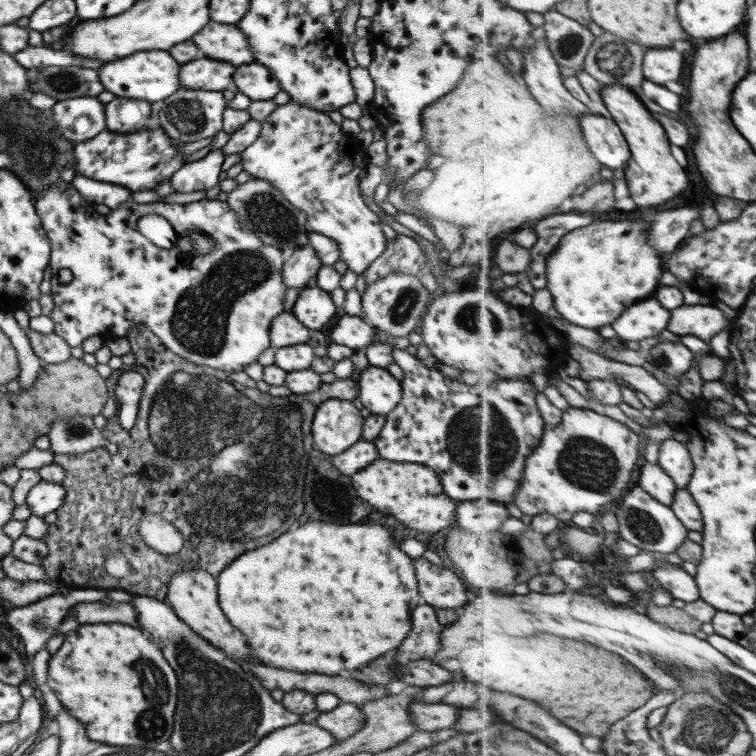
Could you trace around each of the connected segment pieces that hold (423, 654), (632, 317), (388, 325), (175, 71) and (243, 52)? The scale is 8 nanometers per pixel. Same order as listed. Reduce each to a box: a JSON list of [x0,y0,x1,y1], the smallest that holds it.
[[397,606,444,659],[612,298,671,343],[360,272,431,338],[97,50,181,103],[191,20,253,66]]

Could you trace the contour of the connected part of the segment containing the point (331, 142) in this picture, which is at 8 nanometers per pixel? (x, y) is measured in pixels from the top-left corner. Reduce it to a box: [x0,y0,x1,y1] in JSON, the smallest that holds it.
[240,100,386,274]

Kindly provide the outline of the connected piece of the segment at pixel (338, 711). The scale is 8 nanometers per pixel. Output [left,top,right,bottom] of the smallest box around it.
[314,703,365,746]

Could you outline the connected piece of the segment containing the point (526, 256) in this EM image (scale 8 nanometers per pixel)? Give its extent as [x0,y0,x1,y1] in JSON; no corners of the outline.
[488,236,532,276]

